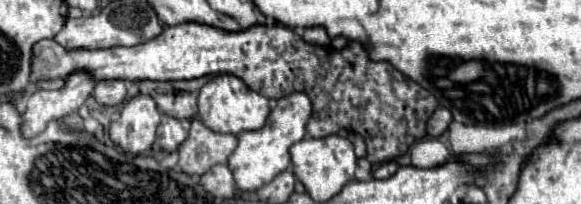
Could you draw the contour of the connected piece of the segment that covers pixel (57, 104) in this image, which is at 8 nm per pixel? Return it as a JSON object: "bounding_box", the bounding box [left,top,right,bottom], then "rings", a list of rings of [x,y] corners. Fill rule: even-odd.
{"bounding_box":[23,72,95,138],"rings":[[[75,72],[67,78],[61,90],[35,90],[23,112],[23,138],[41,134],[51,120],[77,112],[91,94],[95,80],[87,72]]]}

